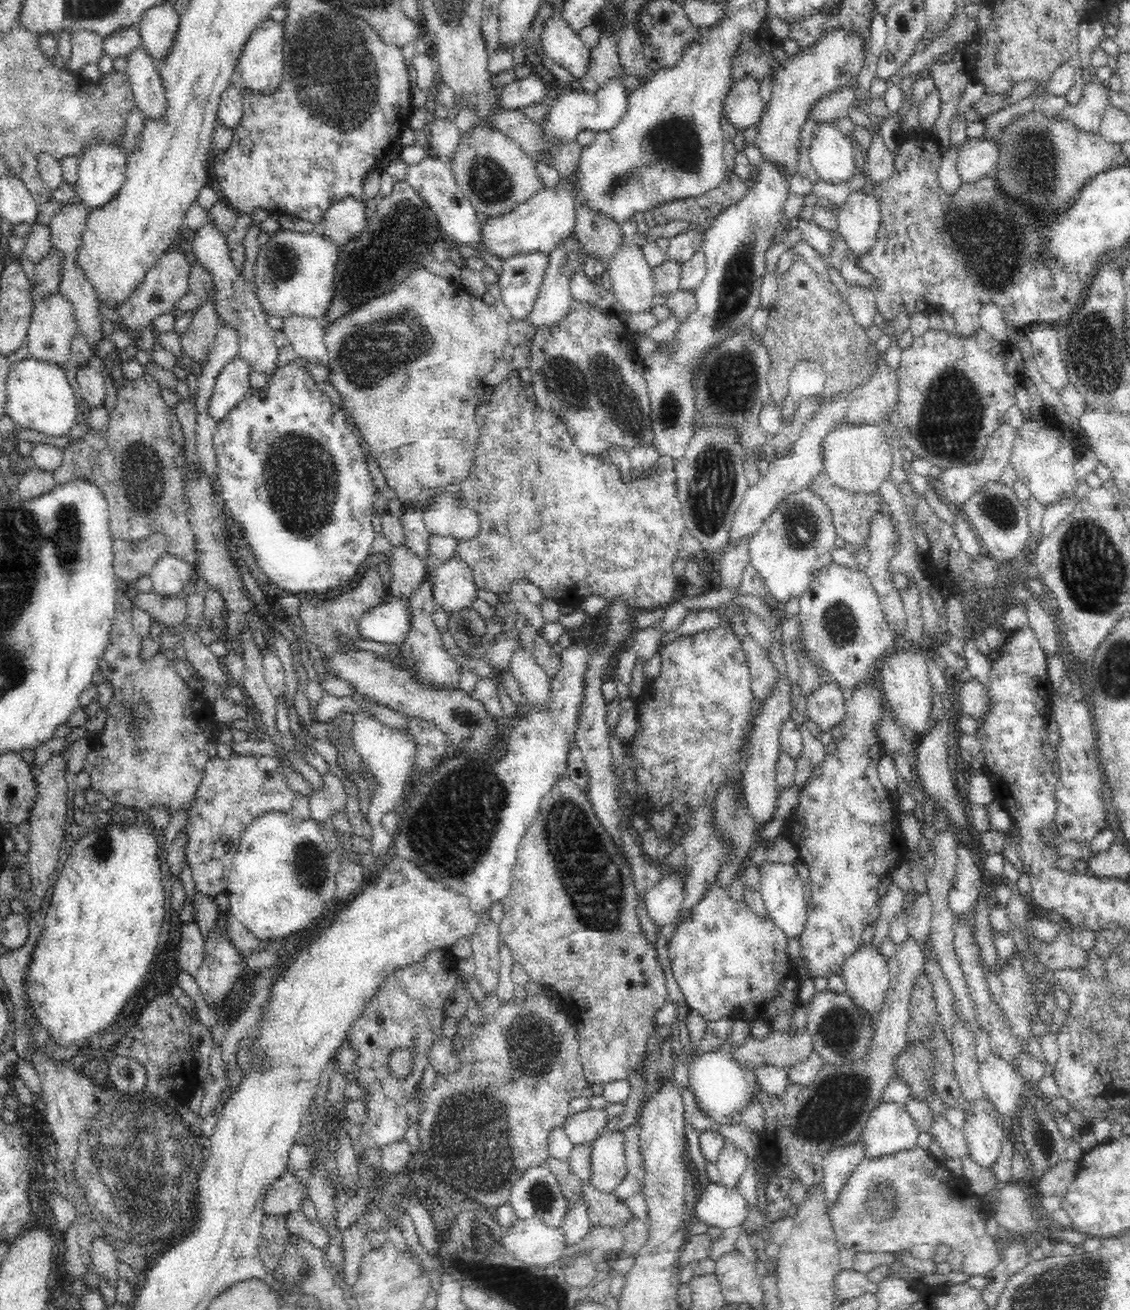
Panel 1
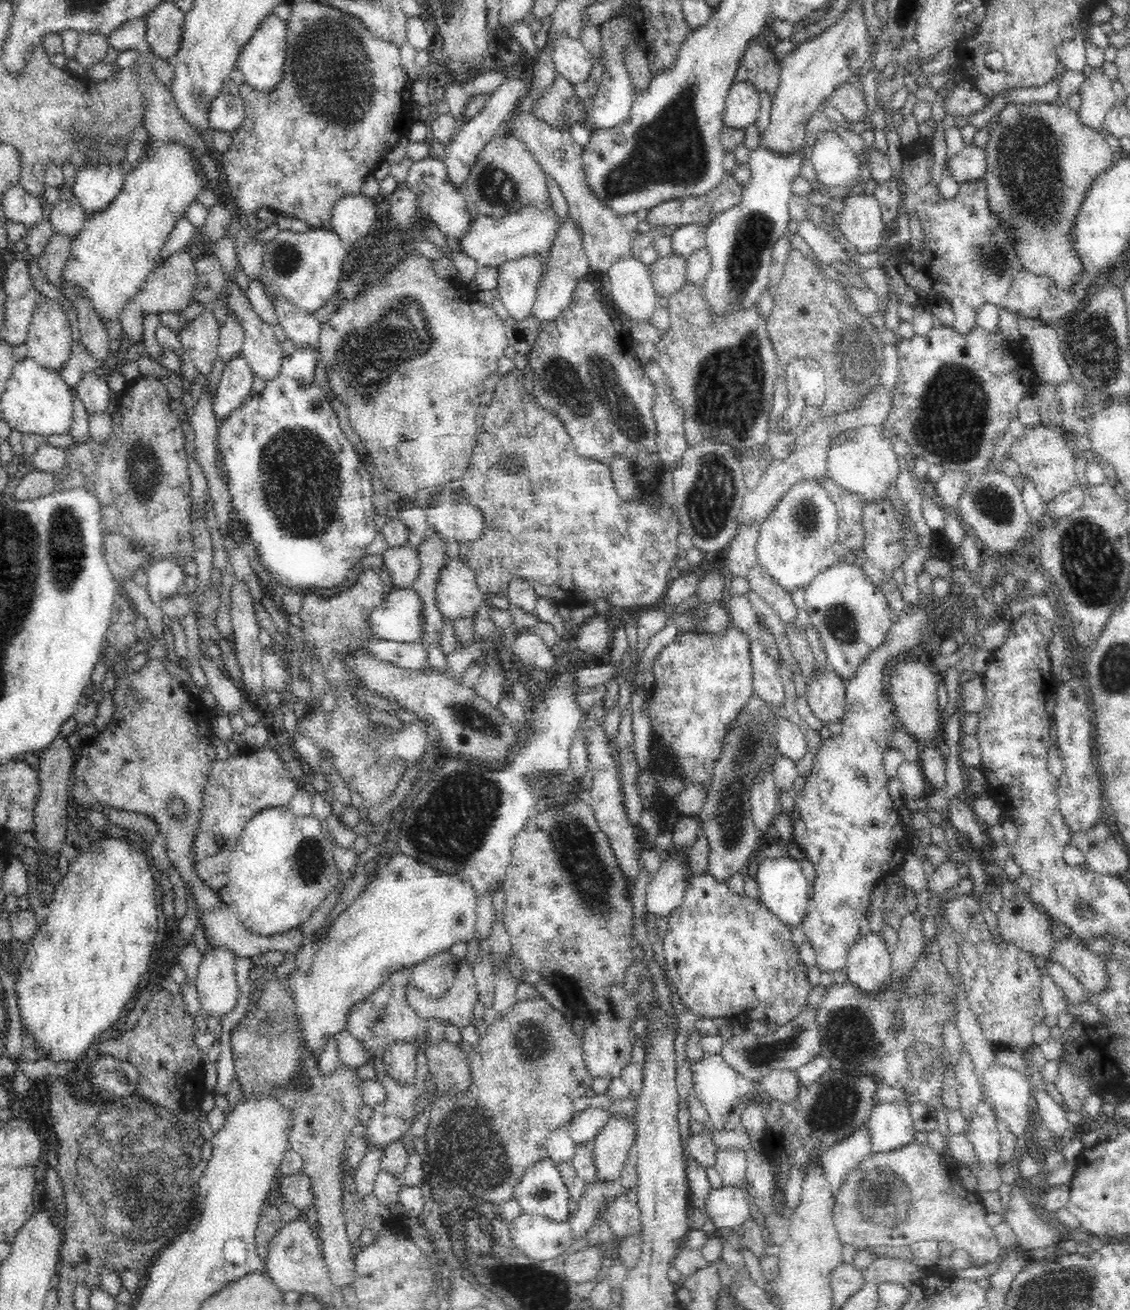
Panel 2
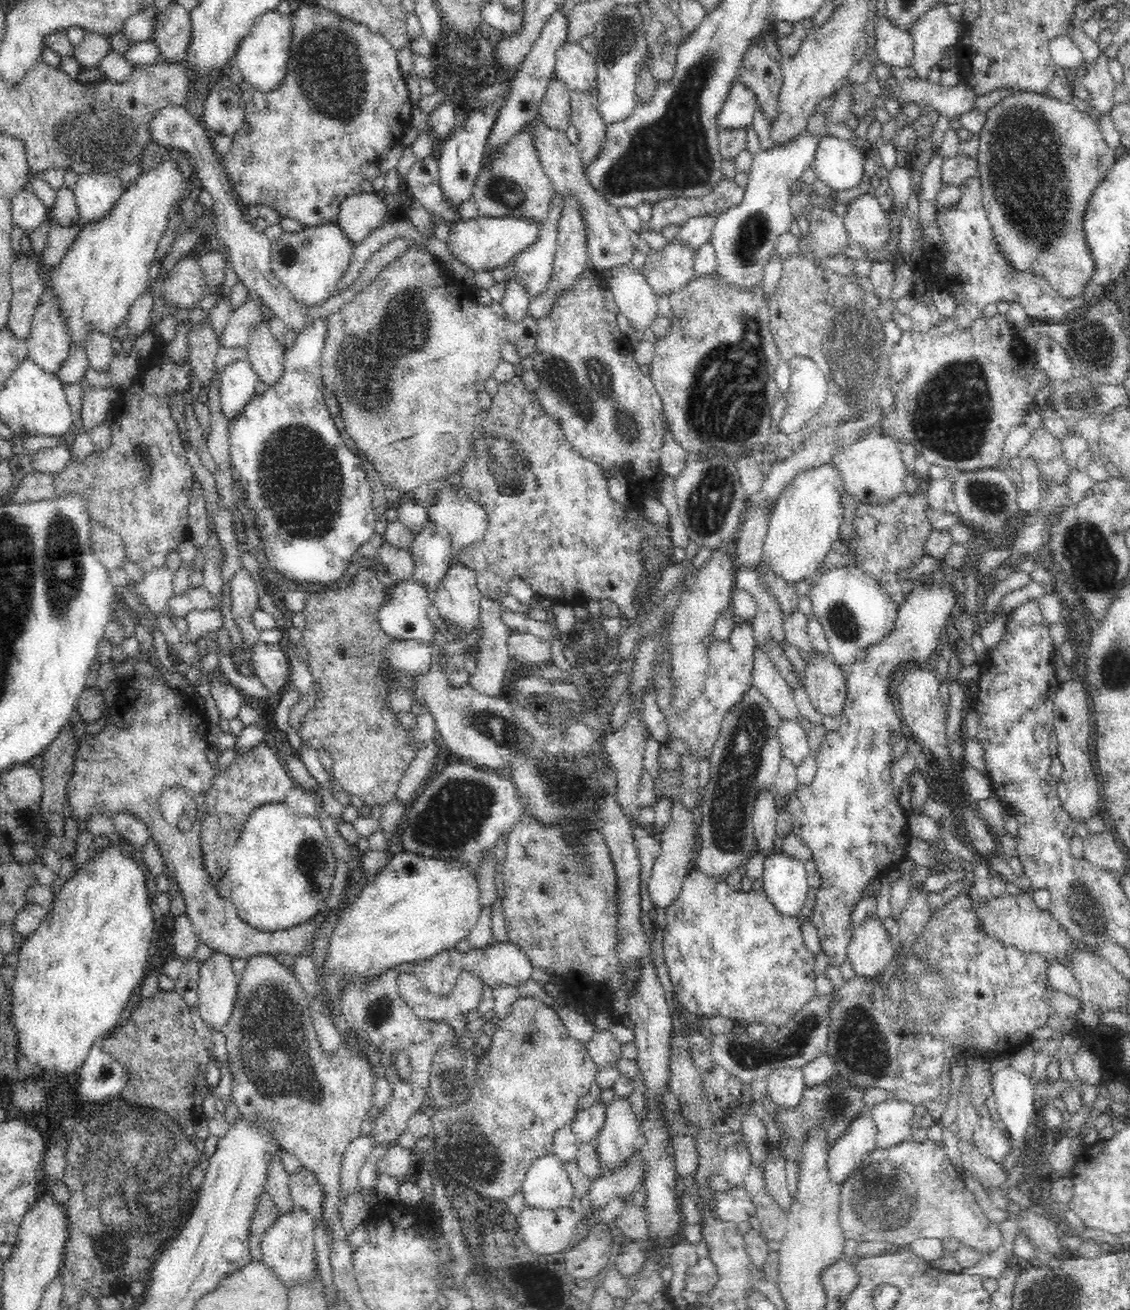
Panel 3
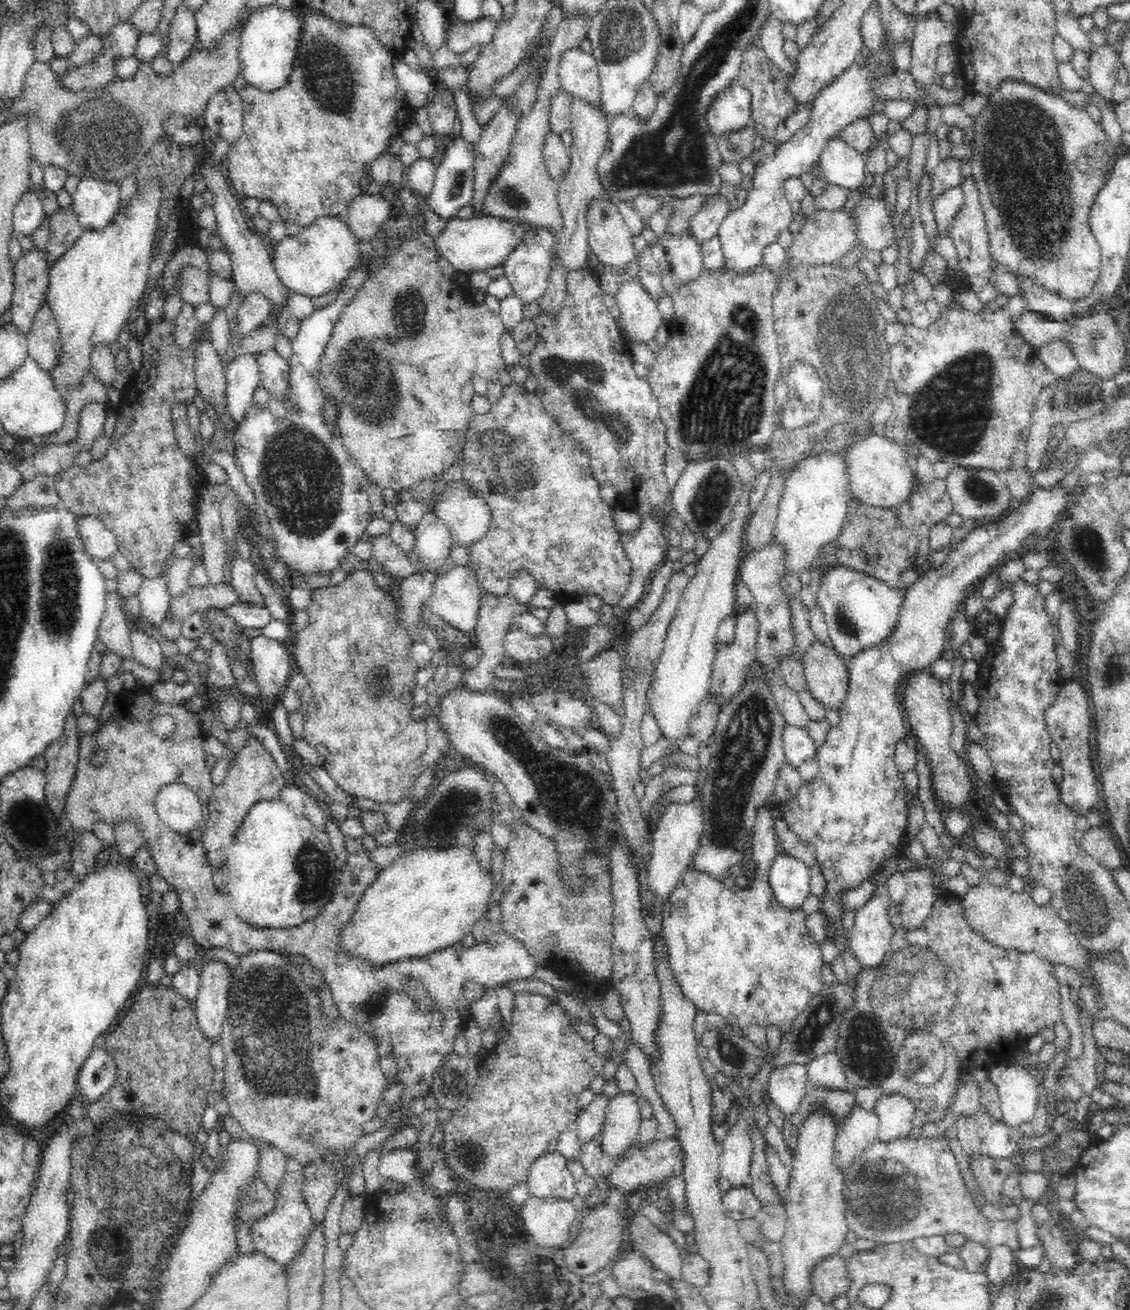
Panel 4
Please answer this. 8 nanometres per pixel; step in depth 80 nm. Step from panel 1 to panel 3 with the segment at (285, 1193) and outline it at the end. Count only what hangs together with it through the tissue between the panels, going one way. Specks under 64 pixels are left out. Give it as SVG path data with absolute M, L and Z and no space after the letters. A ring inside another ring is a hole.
M302 1169L289 1176L288 1190L290 1198L295 1206L299 1206L308 1214L311 1214L314 1220L322 1220L321 1218L321 1204L322 1204L322 1191L316 1177L308 1172L306 1169Z

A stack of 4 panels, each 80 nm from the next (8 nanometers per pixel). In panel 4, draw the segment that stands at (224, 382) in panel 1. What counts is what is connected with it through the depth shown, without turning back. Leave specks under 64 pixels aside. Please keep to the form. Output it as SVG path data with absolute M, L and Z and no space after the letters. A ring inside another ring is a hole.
M246 354L225 366L226 414L234 423L242 421L253 406L256 388L262 382L254 358L253 354Z

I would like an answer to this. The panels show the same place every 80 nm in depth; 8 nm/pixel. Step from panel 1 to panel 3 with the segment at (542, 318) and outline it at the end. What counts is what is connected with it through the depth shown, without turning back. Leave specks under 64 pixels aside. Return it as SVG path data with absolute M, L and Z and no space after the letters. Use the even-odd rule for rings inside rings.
M562 195L562 197L564 197L564 208L562 208L562 218L560 218L557 228L556 250L552 265L553 271L545 289L533 297L532 302L530 302L530 315L538 320L546 318L546 316L551 317L558 300L574 288L576 280L580 278L584 270L588 269L586 229L580 212L581 208L579 208L579 204L571 196Z

